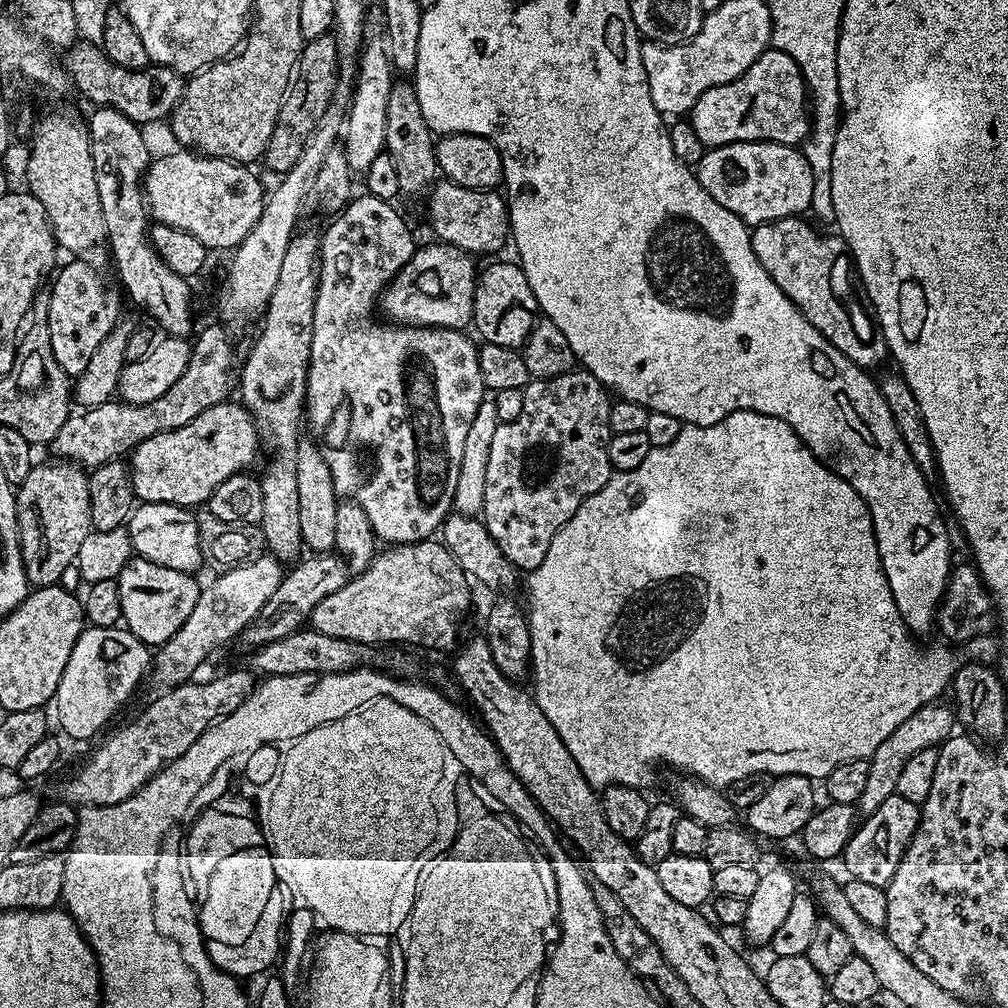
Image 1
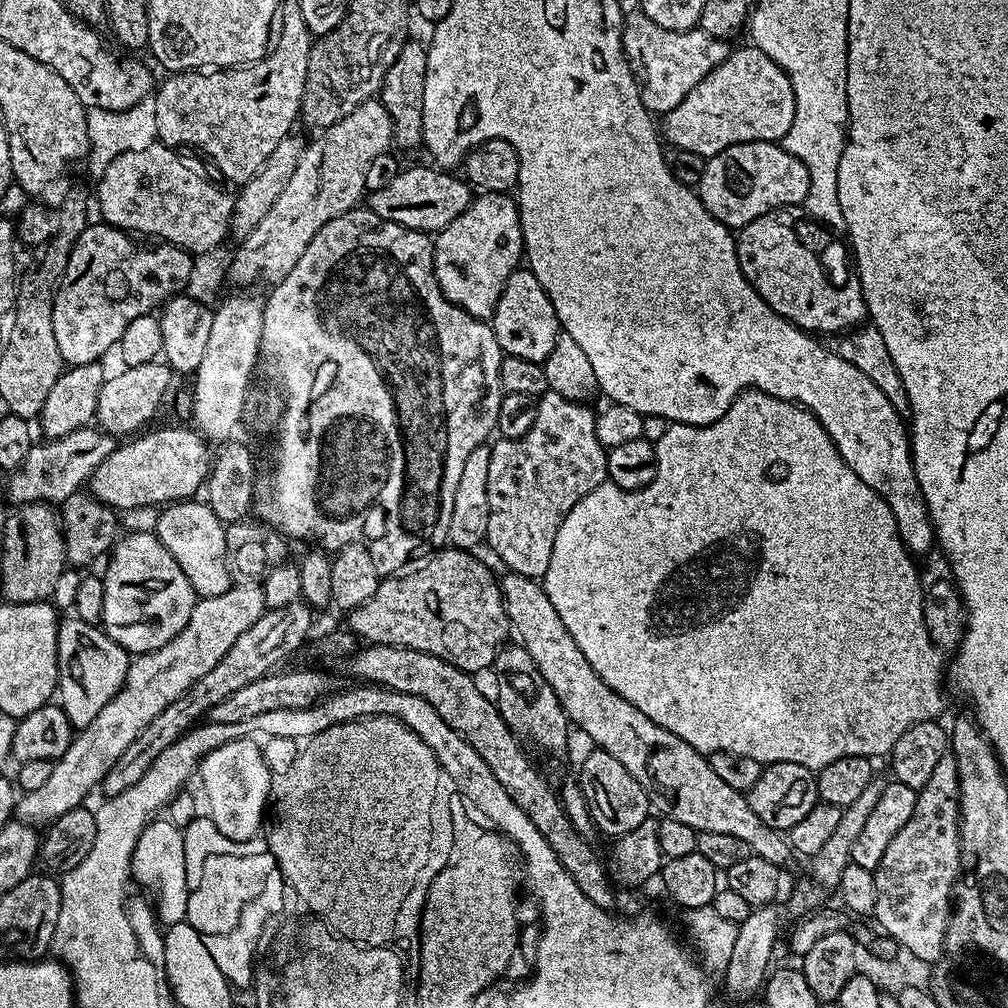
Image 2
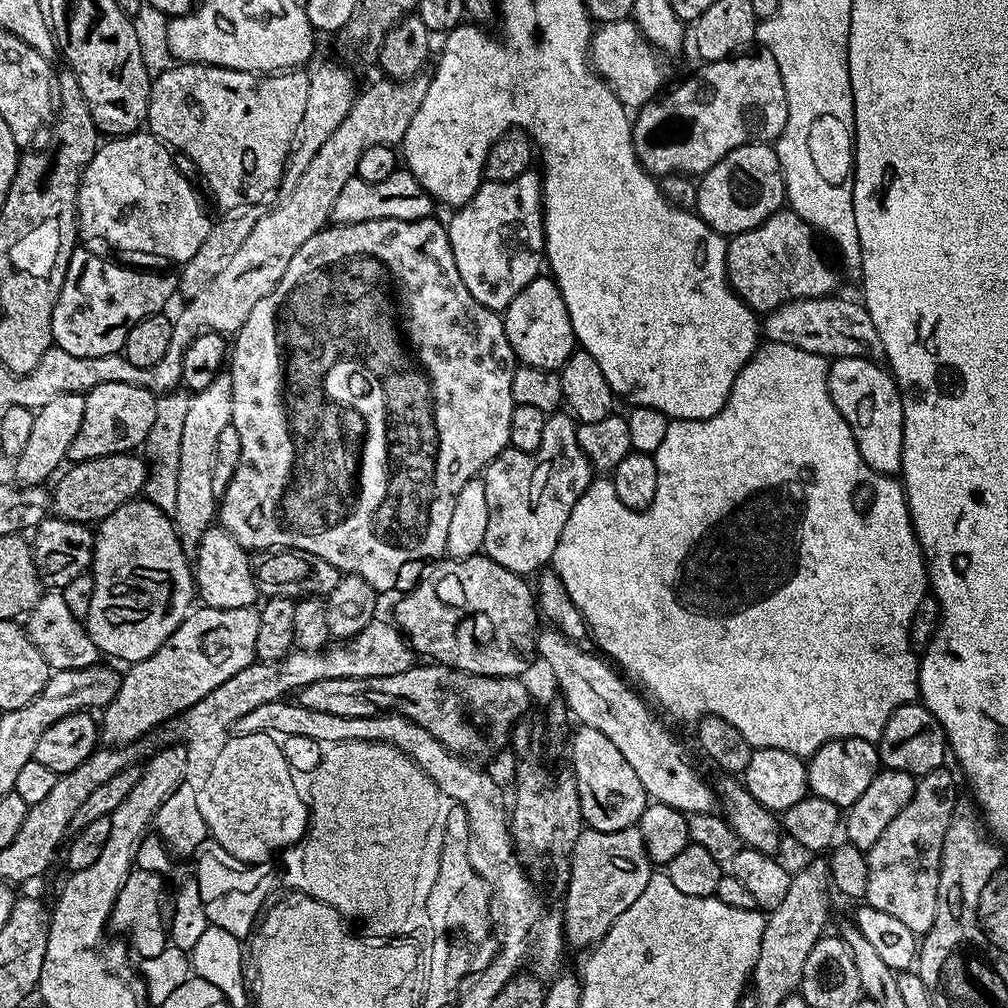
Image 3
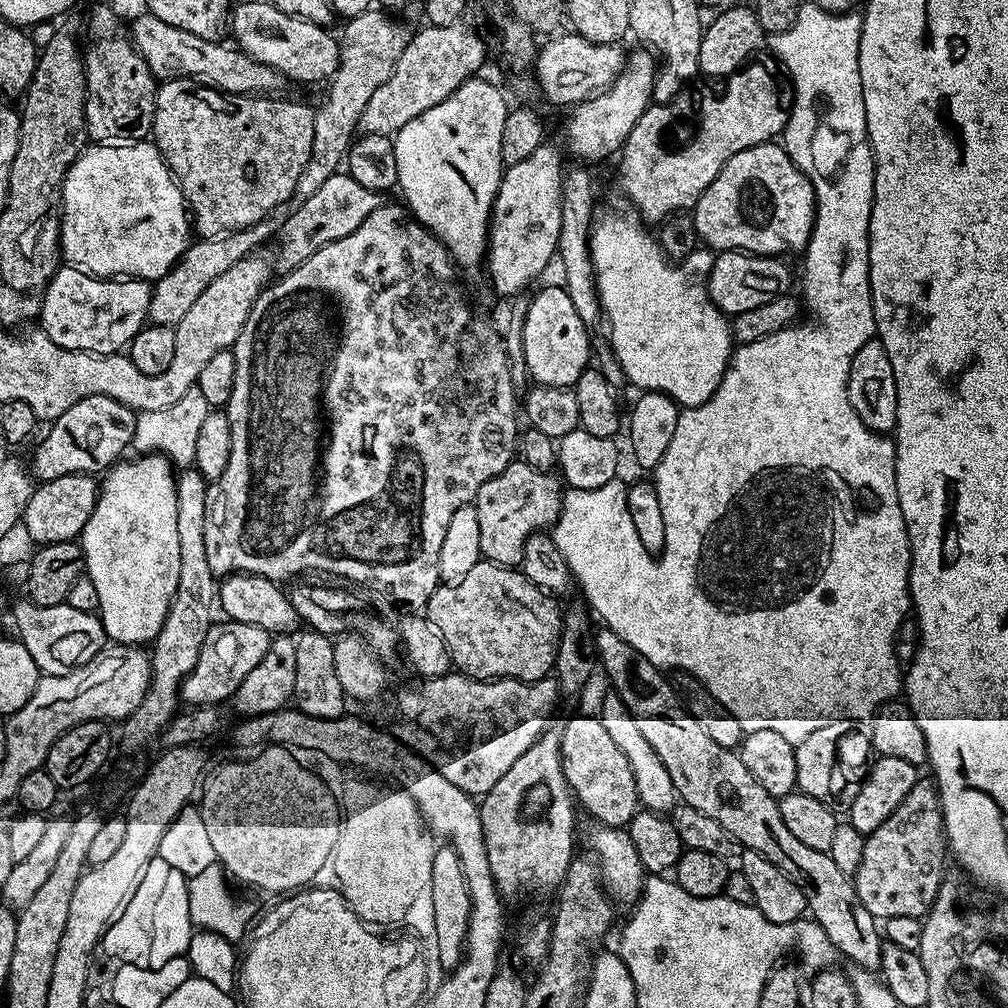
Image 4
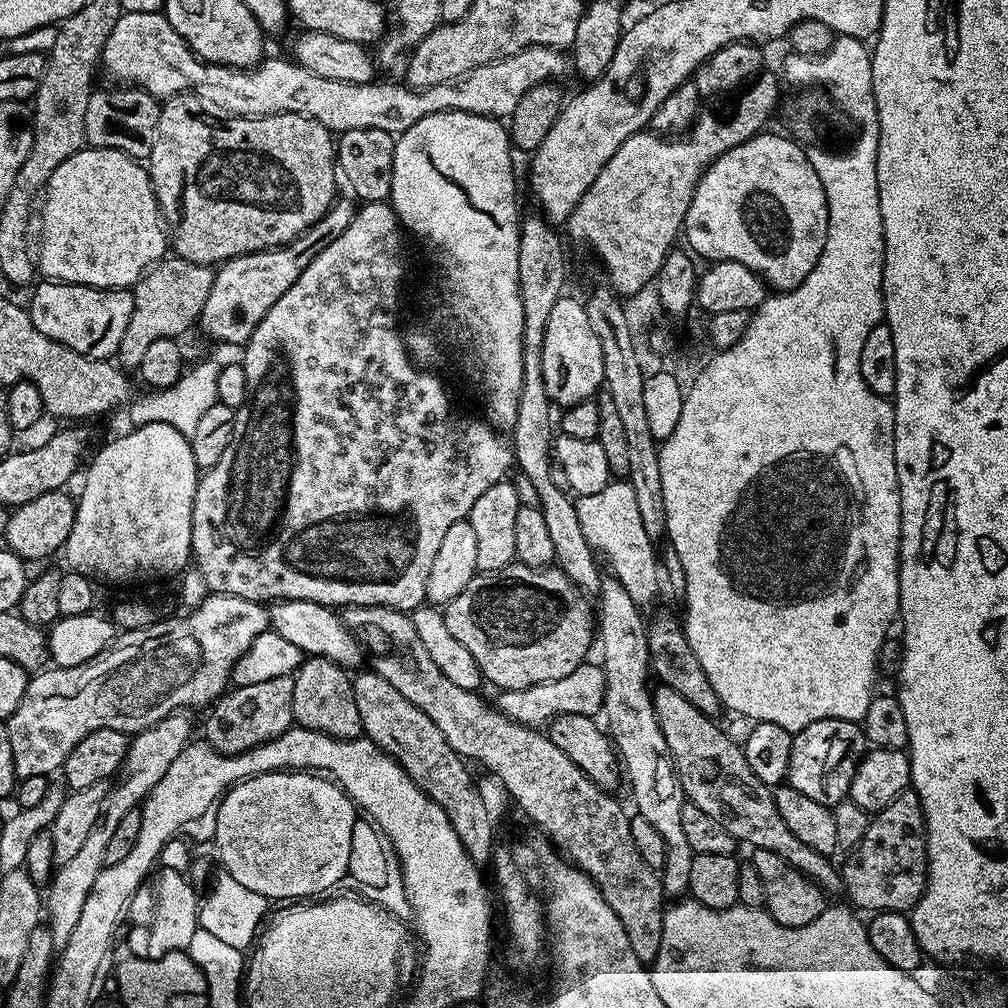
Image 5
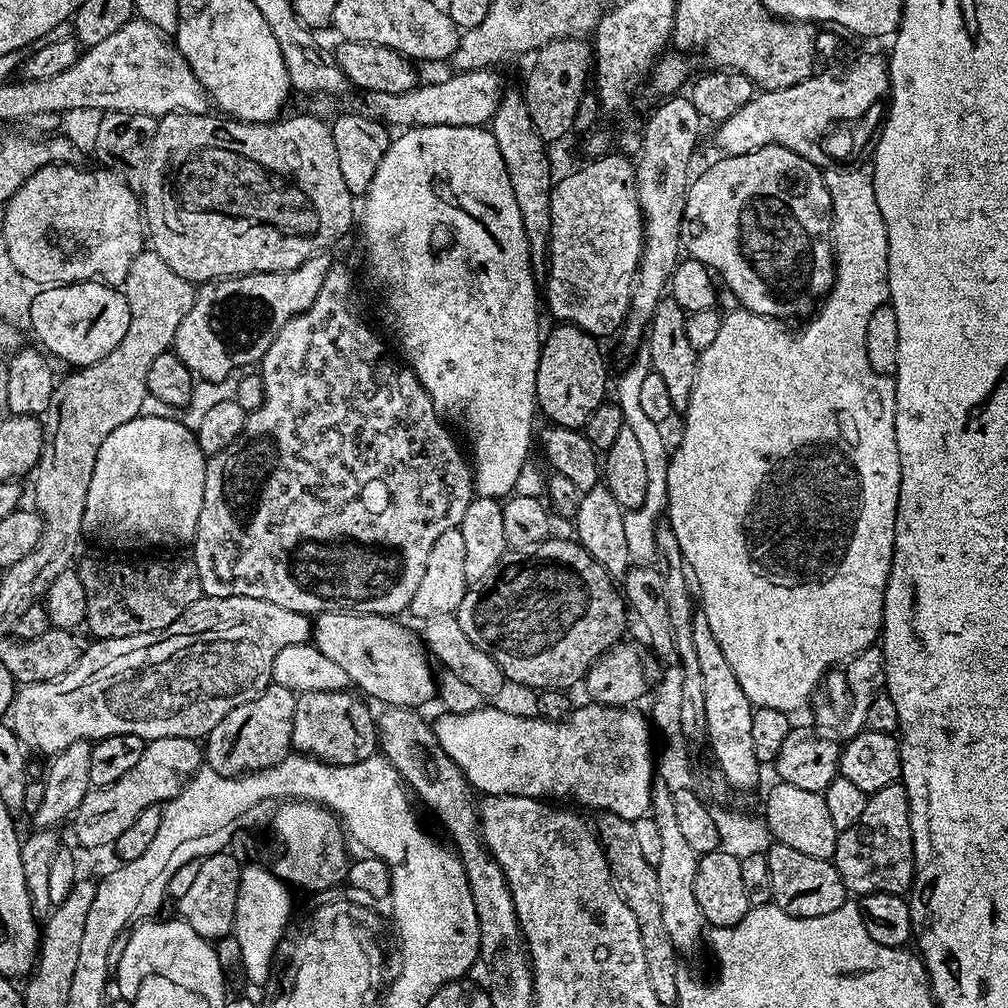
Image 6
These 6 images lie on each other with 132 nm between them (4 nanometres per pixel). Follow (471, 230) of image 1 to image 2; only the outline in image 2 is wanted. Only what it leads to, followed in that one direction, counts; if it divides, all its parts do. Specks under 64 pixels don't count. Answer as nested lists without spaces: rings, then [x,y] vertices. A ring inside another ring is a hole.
[[[436,166],[431,167],[405,167],[398,174],[398,178],[394,178],[394,182],[382,186],[382,190],[367,193],[366,207],[374,214],[378,214],[378,218],[398,222],[407,228],[429,234],[439,232],[447,224],[454,222],[454,218],[458,218],[458,214],[462,214],[462,210],[468,208],[474,192],[468,181],[459,175],[448,170],[441,170]]]

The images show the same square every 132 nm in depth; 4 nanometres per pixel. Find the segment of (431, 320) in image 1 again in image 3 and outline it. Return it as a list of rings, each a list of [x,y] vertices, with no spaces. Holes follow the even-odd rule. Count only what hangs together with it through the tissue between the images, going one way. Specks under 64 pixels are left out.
[[[535,171],[524,172],[510,182],[494,182],[484,180],[476,193],[471,193],[459,209],[453,211],[452,221],[447,221],[448,241],[454,254],[454,262],[458,266],[458,274],[462,274],[462,282],[466,282],[466,290],[482,302],[482,306],[493,308],[503,313],[505,308],[514,302],[514,298],[535,276],[541,275],[546,264],[546,245],[544,242],[544,197],[542,180]]]

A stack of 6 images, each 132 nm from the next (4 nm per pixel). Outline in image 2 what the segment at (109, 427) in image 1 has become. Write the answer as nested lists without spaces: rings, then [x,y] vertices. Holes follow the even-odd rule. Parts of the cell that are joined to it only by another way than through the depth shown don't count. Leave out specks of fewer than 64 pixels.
[[[99,426],[79,428],[57,440],[48,438],[43,442],[45,444],[33,443],[30,454],[26,454],[26,462],[7,477],[8,496],[13,505],[59,505],[70,498],[70,494],[81,491],[91,481],[94,470],[98,470],[98,466],[102,466],[118,447],[117,437]]]

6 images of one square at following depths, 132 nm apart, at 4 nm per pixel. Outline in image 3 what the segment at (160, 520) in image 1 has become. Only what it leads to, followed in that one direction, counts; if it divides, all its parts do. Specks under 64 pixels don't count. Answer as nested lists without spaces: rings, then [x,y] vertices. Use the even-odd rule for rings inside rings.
[[[219,526],[209,528],[194,554],[194,588],[203,607],[218,610],[251,608],[257,602],[258,589],[253,565],[248,565],[249,553],[229,532]]]

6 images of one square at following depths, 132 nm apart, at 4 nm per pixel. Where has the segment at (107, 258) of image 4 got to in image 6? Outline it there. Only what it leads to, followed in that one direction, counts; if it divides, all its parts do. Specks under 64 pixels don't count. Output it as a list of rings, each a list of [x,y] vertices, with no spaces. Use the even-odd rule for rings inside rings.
[[[48,164],[45,168],[40,168],[6,201],[3,208],[5,210],[6,246],[10,252],[11,261],[18,266],[19,273],[26,275],[40,286],[81,282],[99,282],[109,286],[123,285],[126,274],[130,274],[130,262],[134,262],[134,258],[138,258],[138,254],[146,248],[146,221],[142,215],[141,197],[123,182],[116,182],[113,188],[104,188],[103,182],[94,173],[87,172],[84,166]]]

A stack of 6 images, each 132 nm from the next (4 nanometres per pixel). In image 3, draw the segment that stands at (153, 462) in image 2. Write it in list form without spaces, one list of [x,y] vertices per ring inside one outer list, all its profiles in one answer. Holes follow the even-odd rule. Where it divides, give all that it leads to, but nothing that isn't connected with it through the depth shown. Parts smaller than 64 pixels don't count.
[[[119,452],[113,456],[82,460],[73,463],[71,467],[64,477],[61,475],[55,481],[56,489],[51,489],[50,492],[50,504],[59,519],[91,525],[105,520],[107,516],[114,514],[114,510],[143,493],[146,467],[136,454]]]

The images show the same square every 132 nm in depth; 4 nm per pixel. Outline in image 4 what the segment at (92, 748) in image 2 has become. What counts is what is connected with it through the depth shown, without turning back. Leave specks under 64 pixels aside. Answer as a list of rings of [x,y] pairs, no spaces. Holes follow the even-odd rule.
[[[237,620],[231,622],[213,623],[206,638],[202,642],[202,650],[198,654],[198,662],[194,670],[190,670],[188,677],[180,685],[183,703],[188,706],[220,706],[231,701],[238,690],[242,678],[262,662],[268,649],[270,634],[258,626],[243,624]]]

